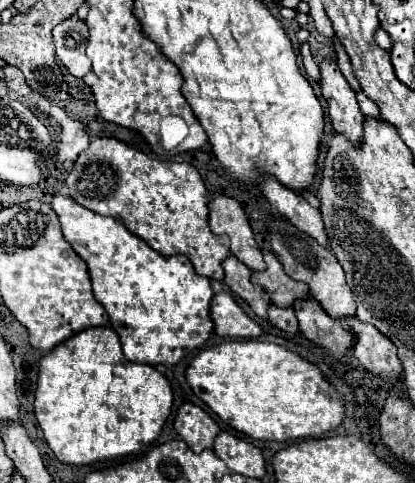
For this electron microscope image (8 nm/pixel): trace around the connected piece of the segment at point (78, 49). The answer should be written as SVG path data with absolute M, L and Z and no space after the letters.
M76 16L64 20L54 28L56 56L76 78L84 78L92 70L92 62L86 56L88 26Z

